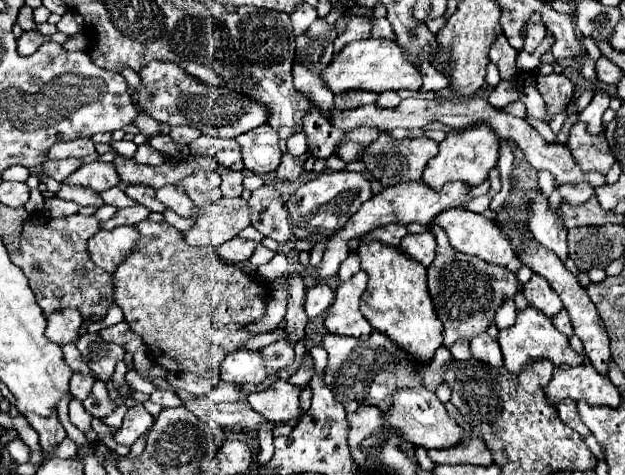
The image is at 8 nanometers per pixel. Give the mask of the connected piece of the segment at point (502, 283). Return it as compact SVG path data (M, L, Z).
M431 225L429 231L437 239L435 261L427 267L429 295L433 299L435 313L443 323L443 347L451 347L459 339L473 339L475 335L485 333L487 327L493 325L495 313L501 303L517 295L521 281L515 273L503 267L455 251L451 243L447 243L447 235L443 235L441 227Z

